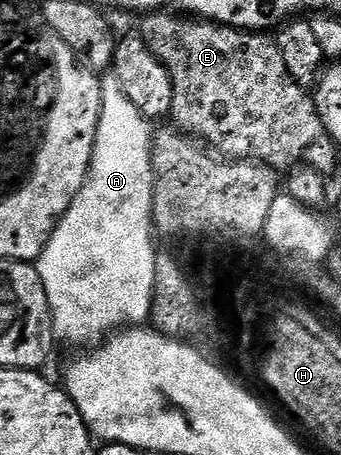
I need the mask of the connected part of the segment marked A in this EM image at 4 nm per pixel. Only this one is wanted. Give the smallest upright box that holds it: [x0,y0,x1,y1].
[40,74,156,349]

